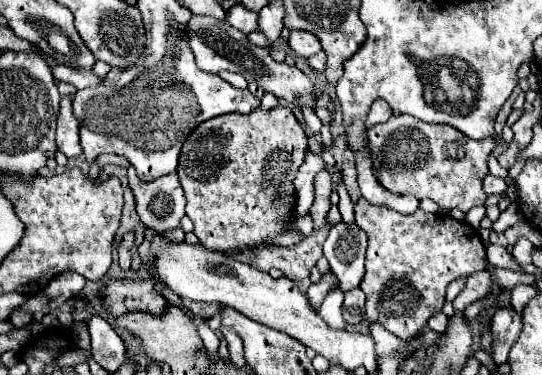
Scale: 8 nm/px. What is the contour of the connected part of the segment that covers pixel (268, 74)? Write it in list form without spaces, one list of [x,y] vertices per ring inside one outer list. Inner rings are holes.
[[[193,16],[187,24],[187,36],[189,36],[191,50],[195,54],[195,62],[201,70],[237,72],[247,82],[257,82],[265,92],[275,94],[279,100],[283,100],[291,108],[303,108],[305,104],[309,108],[315,108],[315,102],[317,102],[315,84],[297,66],[289,66],[285,62],[275,62],[265,48],[251,44],[243,32],[237,32],[225,20],[217,20],[211,16]]]

